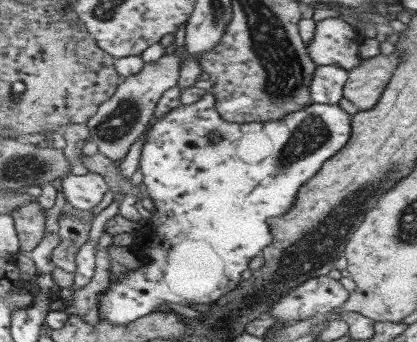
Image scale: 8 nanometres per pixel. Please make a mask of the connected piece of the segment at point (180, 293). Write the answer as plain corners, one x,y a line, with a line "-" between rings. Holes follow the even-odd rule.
208,92
193,104
180,105
167,112
161,120
153,124
147,133
140,155
139,166
142,170
143,183
147,189
146,196
154,202
156,208
155,212
152,213
151,226
147,228
143,227
142,231
135,231
134,233
137,236
134,249
144,266
127,271
127,276
113,281
111,286
105,288
105,291
100,295
99,318
109,321
109,323
115,323
115,325
125,325
137,321
137,319
145,317
145,315
153,314
155,311
170,310
167,308
169,303
186,306
195,305
195,303
215,303
219,302
219,299
222,299
226,294
237,289
243,281
241,273
247,271
249,263
255,257
259,257
261,252
275,241
269,220
271,218
283,217
287,211
293,209
293,206
298,201
299,190
311,178
314,178
322,170
322,167
326,166
327,162
330,162
337,153
340,153
346,147
347,143
350,142
352,133
353,127
349,113
338,105
325,105
323,103
313,103
313,105
305,107
301,111
295,111
295,113
279,119
279,121
253,122
248,124
233,123
223,119
217,107
217,98
-
211,135
217,135
221,140
215,142
215,140
211,140

